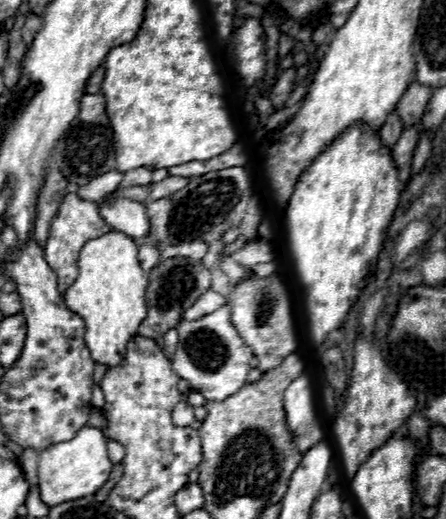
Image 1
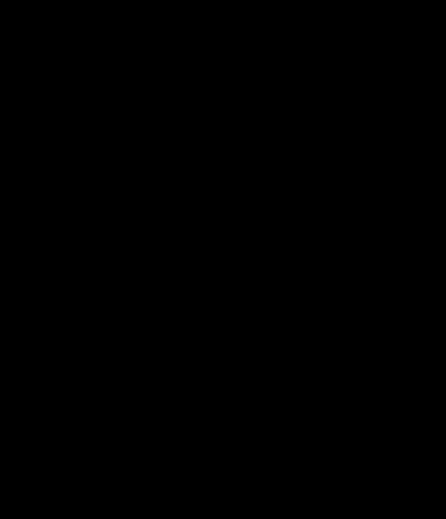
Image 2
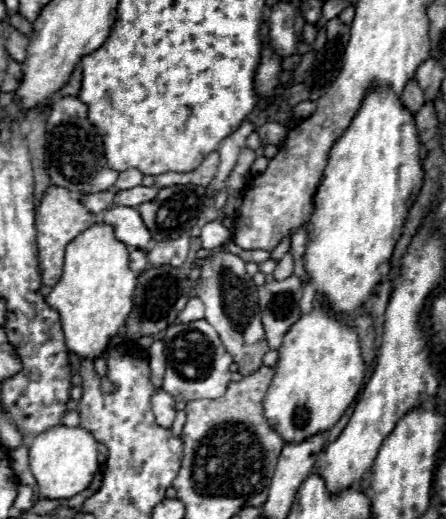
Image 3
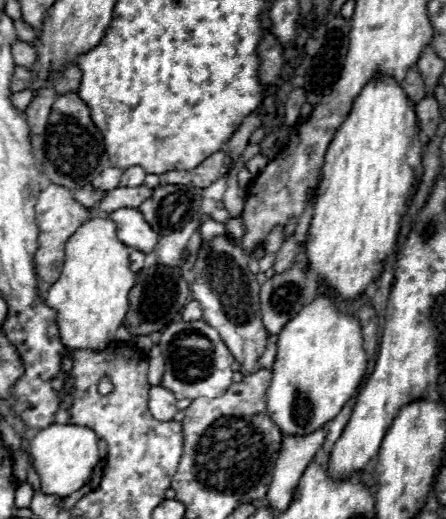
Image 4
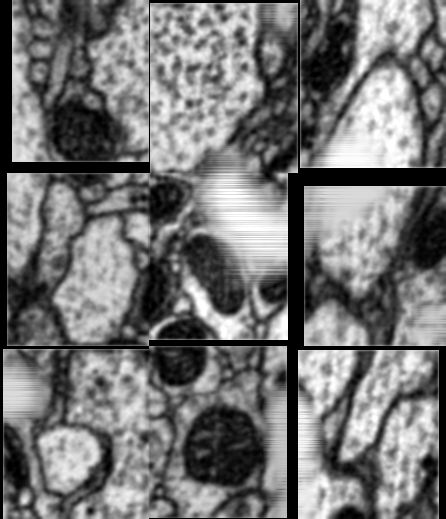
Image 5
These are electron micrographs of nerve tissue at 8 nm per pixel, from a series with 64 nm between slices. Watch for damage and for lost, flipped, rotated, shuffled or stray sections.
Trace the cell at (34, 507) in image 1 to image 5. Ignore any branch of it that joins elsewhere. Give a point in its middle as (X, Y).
(25, 498)

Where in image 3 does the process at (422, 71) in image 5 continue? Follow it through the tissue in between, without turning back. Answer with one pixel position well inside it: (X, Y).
(412, 99)

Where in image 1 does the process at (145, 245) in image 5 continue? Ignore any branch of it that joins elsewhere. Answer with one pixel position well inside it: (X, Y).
(128, 216)

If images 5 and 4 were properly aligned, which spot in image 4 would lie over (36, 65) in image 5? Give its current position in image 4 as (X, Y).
(25, 76)

